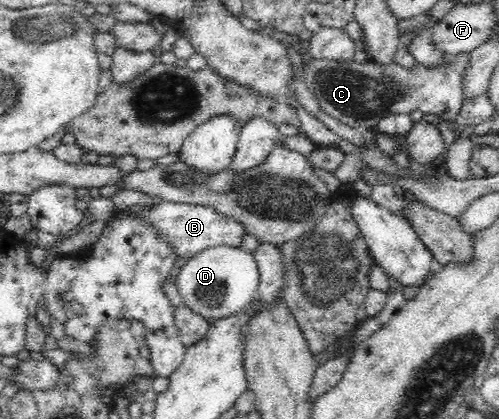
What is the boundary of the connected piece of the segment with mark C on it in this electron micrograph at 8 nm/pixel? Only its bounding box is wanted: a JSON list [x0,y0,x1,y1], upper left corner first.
[301,53,470,131]

